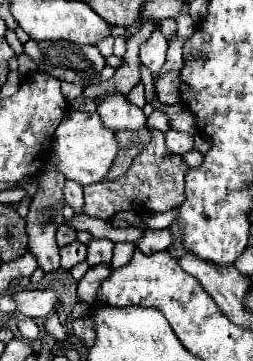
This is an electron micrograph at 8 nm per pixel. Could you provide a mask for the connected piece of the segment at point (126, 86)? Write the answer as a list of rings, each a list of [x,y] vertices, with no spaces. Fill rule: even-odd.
[[[144,24],[144,28],[140,28],[140,32],[136,32],[134,36],[130,36],[126,40],[126,54],[124,54],[124,64],[116,70],[116,74],[102,82],[102,86],[106,86],[106,92],[120,92],[120,94],[128,94],[138,82],[140,82],[140,58],[138,58],[138,50],[140,44],[150,36],[152,28],[156,28],[156,24]]]

